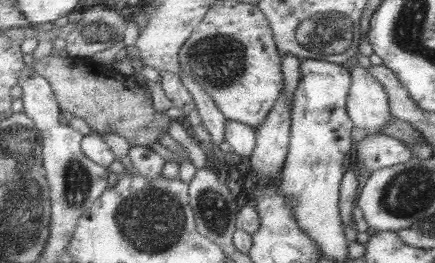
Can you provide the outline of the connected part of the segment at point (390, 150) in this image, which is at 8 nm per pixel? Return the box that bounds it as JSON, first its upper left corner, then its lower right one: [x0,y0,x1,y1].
[356,133,413,177]

